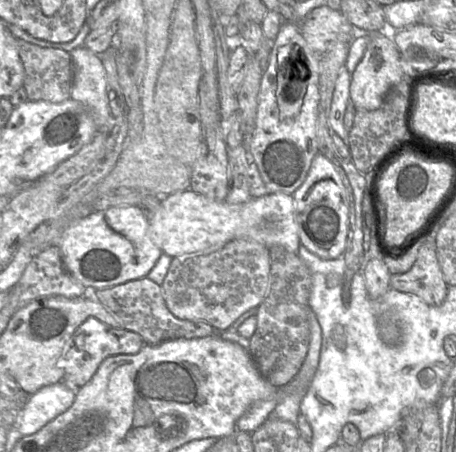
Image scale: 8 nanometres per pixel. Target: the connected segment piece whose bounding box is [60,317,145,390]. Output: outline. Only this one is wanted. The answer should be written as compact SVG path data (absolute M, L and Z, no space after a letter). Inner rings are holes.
M90 317L75 330L69 345L60 358L60 367L65 372L62 382L68 387L78 390L92 379L106 358L119 354L137 354L144 345L139 334L123 328L112 328L94 317Z

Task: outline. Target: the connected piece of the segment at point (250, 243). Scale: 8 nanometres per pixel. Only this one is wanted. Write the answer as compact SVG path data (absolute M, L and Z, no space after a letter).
M236 239L211 254L172 258L161 289L166 306L175 317L204 321L221 333L242 314L258 308L268 294L269 285L269 249L251 239Z

